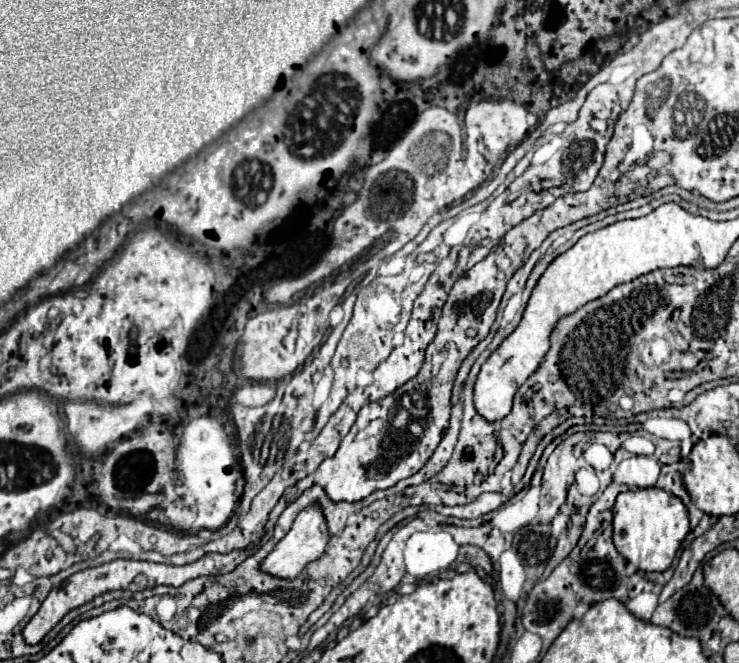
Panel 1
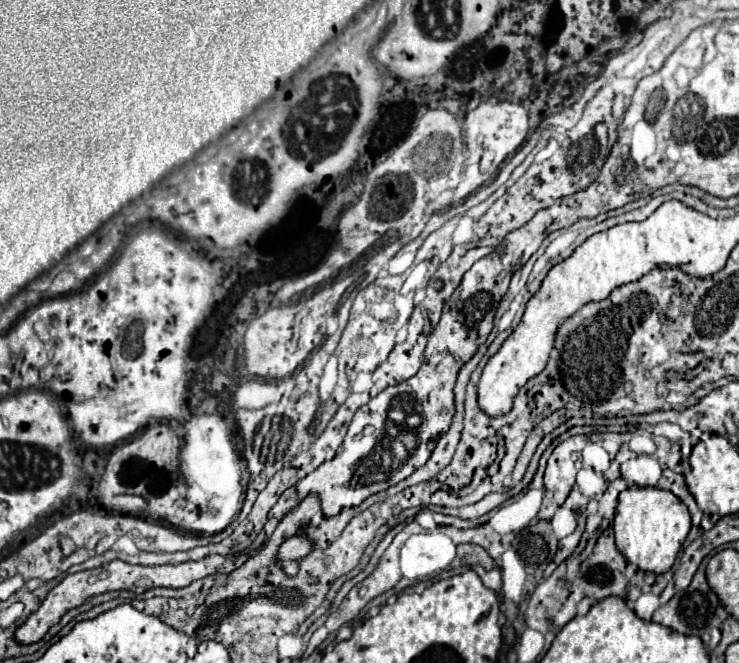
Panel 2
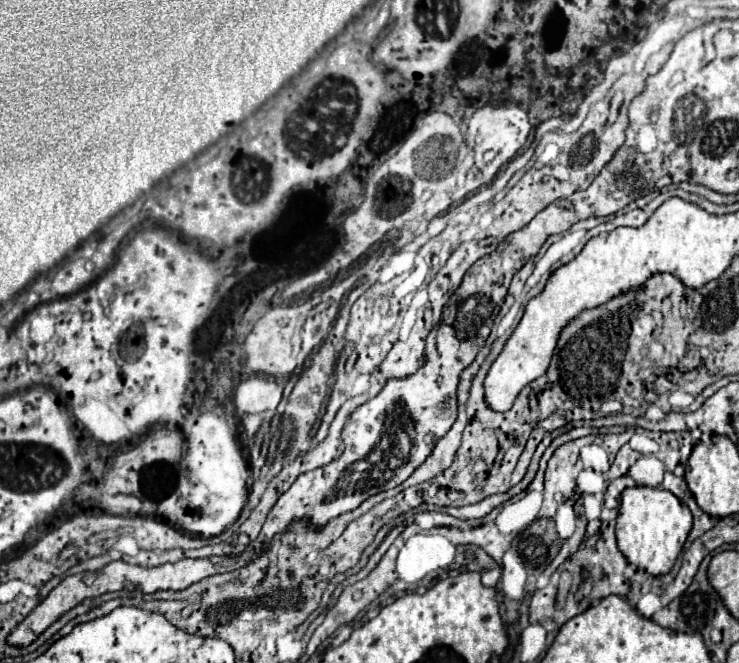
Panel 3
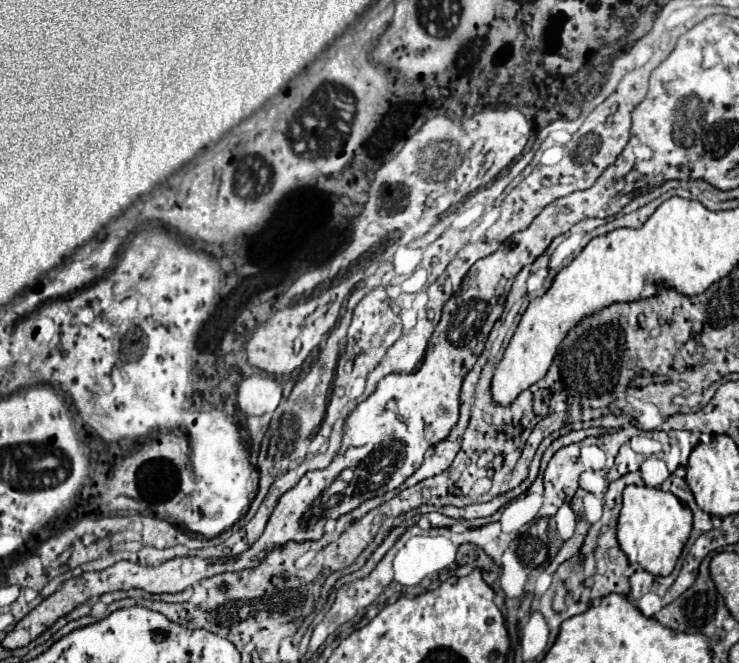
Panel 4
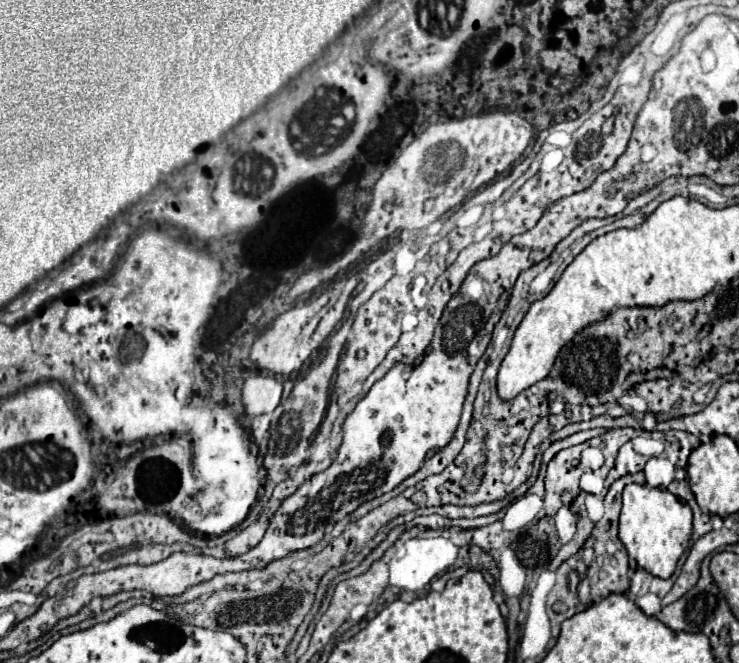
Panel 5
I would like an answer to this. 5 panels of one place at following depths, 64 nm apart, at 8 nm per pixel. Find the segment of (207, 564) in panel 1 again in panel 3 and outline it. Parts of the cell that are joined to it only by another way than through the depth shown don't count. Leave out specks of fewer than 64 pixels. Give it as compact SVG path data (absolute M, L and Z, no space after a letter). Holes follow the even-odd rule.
M250 546L244 554L240 556L212 556L212 558L202 558L202 560L180 560L176 564L162 564L156 568L142 568L142 566L132 566L128 562L116 560L110 562L108 566L104 566L102 570L96 572L82 572L82 574L74 574L74 576L66 576L48 596L46 600L42 600L26 618L22 624L18 624L18 628L10 634L8 642L12 646L28 646L32 644L50 624L54 624L62 614L66 614L68 610L72 610L74 606L78 606L82 600L86 598L94 598L106 592L114 592L114 590L140 590L140 592L158 592L158 590L184 590L190 584L208 578L212 574L224 574L224 572L232 572L238 570L242 566L246 566L252 558L254 558L254 548Z

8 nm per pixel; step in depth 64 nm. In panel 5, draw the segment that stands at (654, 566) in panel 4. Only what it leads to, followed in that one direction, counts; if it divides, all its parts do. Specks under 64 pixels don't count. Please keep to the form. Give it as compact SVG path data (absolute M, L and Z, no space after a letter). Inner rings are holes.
M628 484L624 488L624 506L620 512L620 532L628 556L652 576L670 578L676 570L678 558L684 554L690 534L692 534L692 510L684 500L676 498L670 492L662 492L660 488Z

